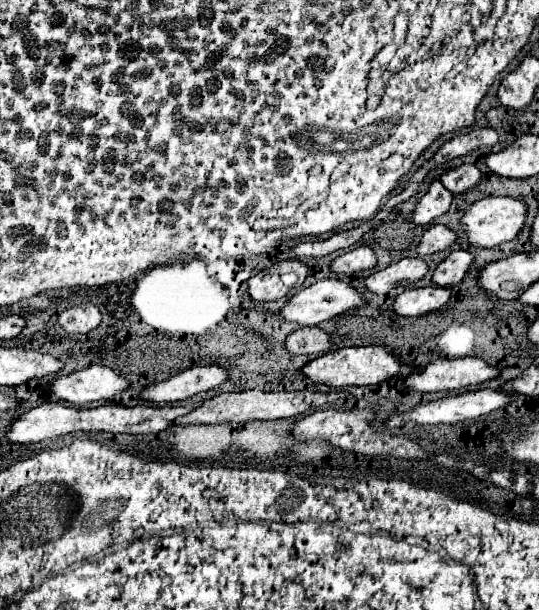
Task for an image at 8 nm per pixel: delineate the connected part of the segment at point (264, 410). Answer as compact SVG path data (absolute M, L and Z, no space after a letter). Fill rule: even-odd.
M244 390L244 392L220 392L210 400L200 402L200 406L188 412L188 424L216 424L216 422L254 422L254 420L276 420L276 418L294 418L302 412L314 410L324 404L332 404L340 398L346 398L346 392L260 392L260 390Z

